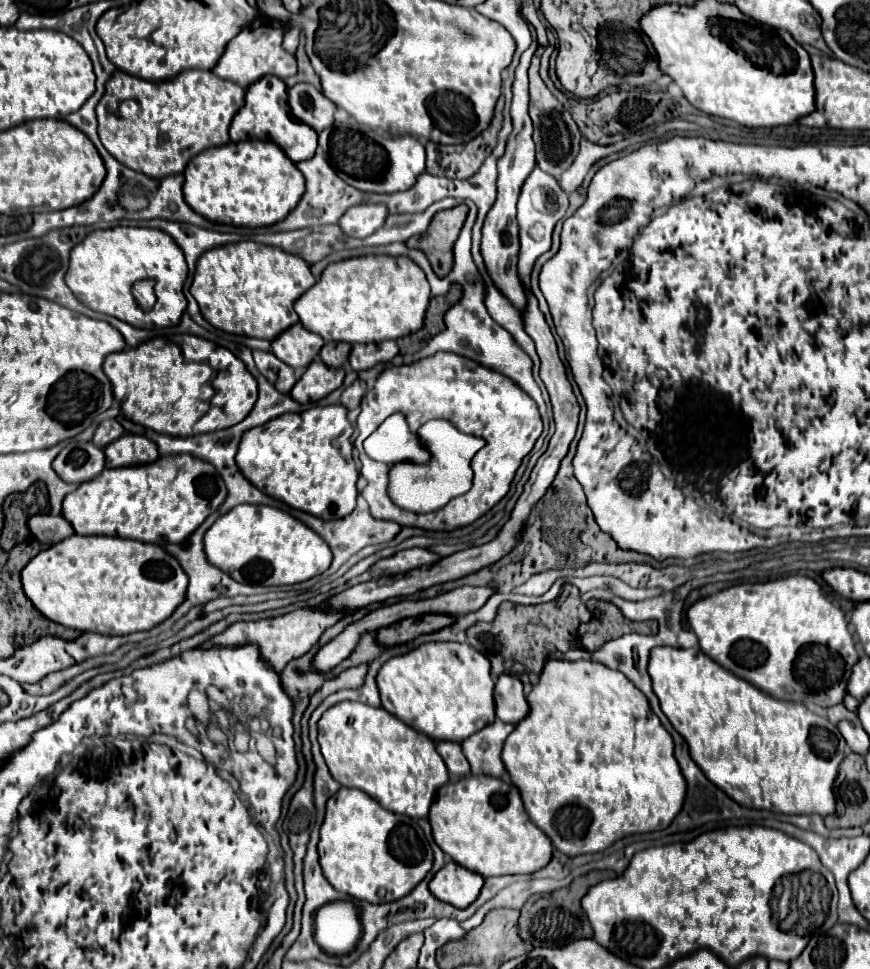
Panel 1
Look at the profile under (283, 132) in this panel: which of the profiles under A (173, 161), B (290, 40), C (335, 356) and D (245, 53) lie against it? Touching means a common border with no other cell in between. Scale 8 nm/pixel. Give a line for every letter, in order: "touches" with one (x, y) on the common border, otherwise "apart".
A: touches (235, 114)
B: apart
C: apart
D: touches (263, 76)

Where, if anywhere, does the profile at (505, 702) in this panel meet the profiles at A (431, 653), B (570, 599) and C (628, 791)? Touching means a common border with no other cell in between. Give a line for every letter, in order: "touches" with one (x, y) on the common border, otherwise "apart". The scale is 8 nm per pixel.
A: touches (494, 699)
B: touches (506, 673)
C: touches (528, 706)

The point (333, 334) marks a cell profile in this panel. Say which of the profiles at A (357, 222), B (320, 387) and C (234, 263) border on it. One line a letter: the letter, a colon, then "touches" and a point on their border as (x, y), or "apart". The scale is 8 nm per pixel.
A: apart
B: apart
C: touches (300, 297)

